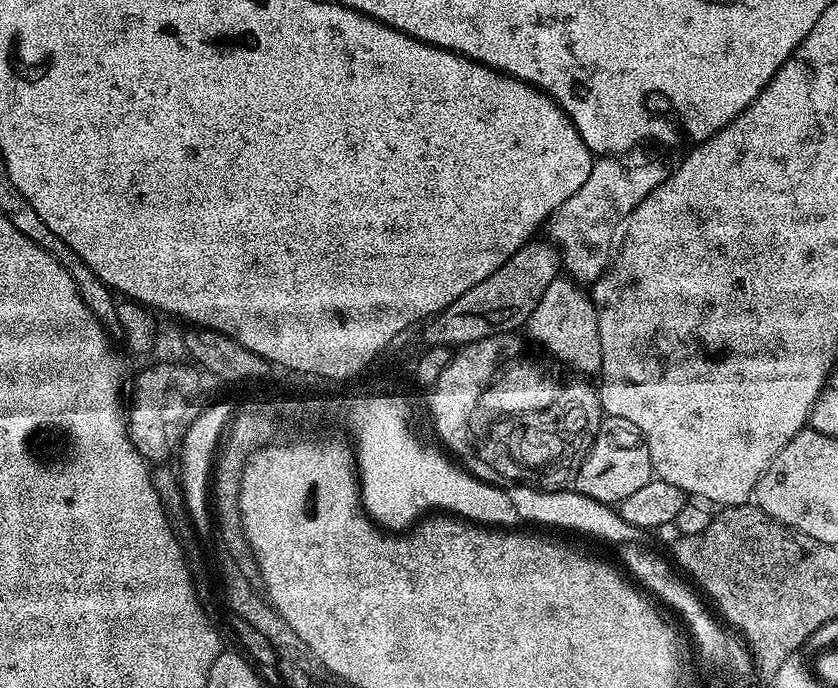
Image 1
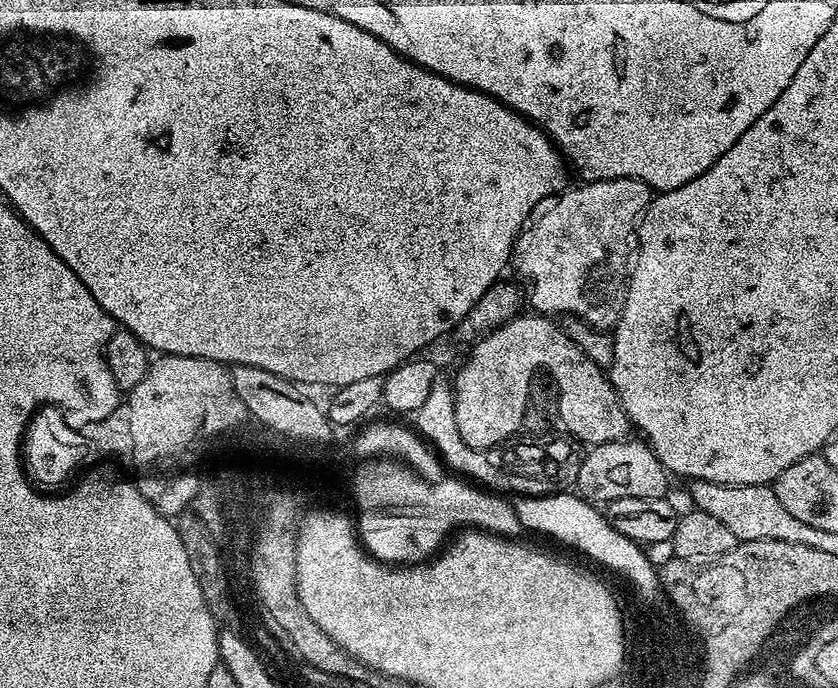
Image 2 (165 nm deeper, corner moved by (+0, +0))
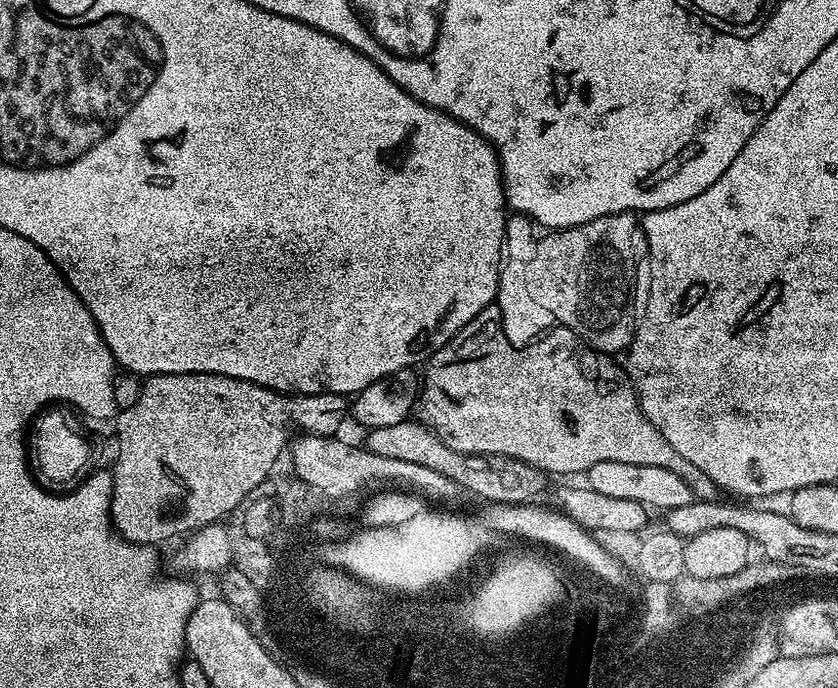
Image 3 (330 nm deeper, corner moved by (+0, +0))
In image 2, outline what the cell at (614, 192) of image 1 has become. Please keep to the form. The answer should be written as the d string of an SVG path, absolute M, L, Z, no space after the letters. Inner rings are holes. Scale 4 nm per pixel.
M638 178L590 180L577 183L577 185L577 188L569 187L567 190L559 193L559 195L542 198L542 202L538 202L538 206L534 206L534 210L530 210L530 218L526 218L524 229L520 231L516 239L516 244L512 247L512 259L510 264L513 269L516 267L517 274L521 276L519 279L526 285L527 303L529 300L529 302L536 307L533 309L535 309L537 313L551 314L556 318L561 318L560 316L565 315L564 317L581 320L582 323L588 324L591 328L612 330L615 329L618 318L622 314L624 300L628 296L628 277L630 275L630 261L633 259L634 249L636 247L637 221L643 216L644 211L648 209L648 203L652 201L654 192L653 189L649 188L646 182L642 182Z

